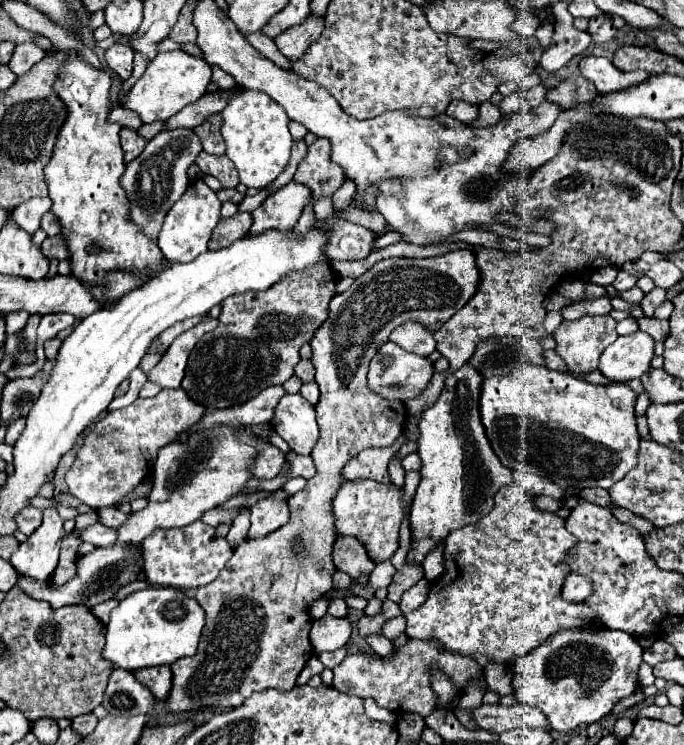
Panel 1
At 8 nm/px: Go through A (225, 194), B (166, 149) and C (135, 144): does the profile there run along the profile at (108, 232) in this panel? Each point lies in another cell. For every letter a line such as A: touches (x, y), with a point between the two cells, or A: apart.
A: apart
B: touches (138, 223)
C: touches (121, 146)

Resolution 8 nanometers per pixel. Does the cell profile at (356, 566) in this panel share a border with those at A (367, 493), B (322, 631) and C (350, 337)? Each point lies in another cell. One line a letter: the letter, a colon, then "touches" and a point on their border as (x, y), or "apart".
A: touches (360, 544)
B: apart
C: touches (332, 553)

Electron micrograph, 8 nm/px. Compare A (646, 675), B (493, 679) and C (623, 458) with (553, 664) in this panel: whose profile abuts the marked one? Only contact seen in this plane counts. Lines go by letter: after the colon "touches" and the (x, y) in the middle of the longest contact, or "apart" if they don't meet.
A: touches (637, 673)
B: touches (511, 681)
C: apart

